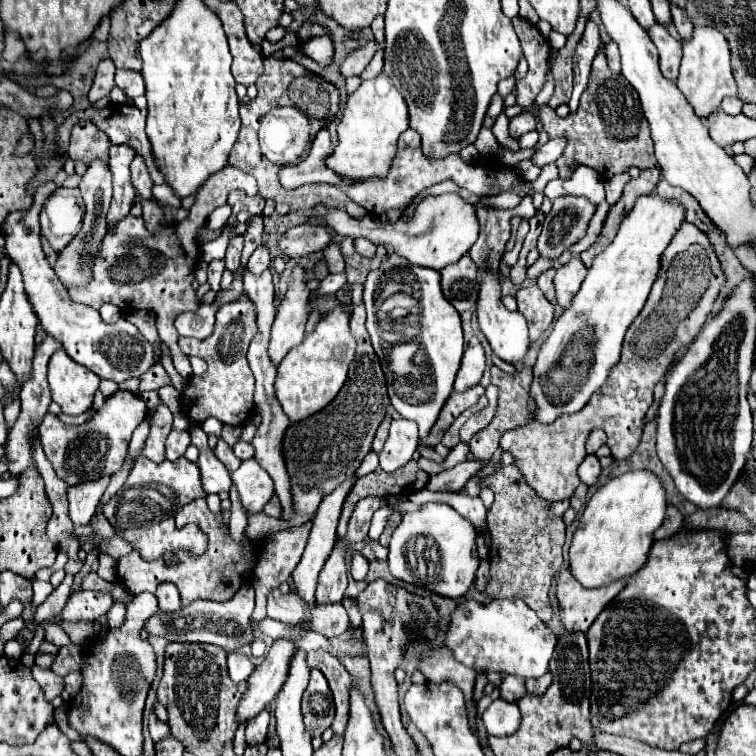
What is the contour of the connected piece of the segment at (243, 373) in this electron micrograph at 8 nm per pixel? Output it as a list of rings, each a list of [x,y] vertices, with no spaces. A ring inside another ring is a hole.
[[[244,295],[242,299],[224,305],[216,313],[216,327],[210,337],[204,341],[192,337],[180,337],[178,345],[184,355],[198,355],[208,363],[206,373],[190,377],[184,393],[182,393],[182,413],[190,419],[190,423],[200,425],[208,417],[216,417],[224,425],[244,425],[254,409],[252,393],[254,393],[254,377],[246,361],[246,351],[256,335],[256,309],[250,299]]]

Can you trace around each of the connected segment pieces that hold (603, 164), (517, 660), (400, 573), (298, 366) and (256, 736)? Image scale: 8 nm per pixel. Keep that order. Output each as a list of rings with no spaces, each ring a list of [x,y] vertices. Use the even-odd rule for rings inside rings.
[[[600,47],[598,55],[594,59],[590,81],[588,81],[586,91],[582,93],[580,107],[576,113],[570,113],[566,119],[558,119],[558,115],[552,113],[552,109],[548,105],[538,105],[538,103],[526,107],[526,111],[536,113],[540,117],[542,127],[546,129],[546,133],[550,137],[566,135],[568,145],[566,145],[562,157],[556,161],[562,179],[568,179],[572,175],[570,167],[574,163],[596,169],[598,175],[604,179],[610,179],[616,173],[624,173],[630,167],[648,169],[648,167],[656,165],[654,143],[650,139],[650,129],[648,129],[646,117],[642,113],[638,93],[626,81],[622,81],[622,79],[618,81],[618,75],[614,75],[608,69],[604,47]],[[610,81],[624,83],[624,85],[606,85]]]
[[[464,599],[452,613],[446,645],[462,665],[472,667],[476,673],[498,671],[528,679],[542,677],[548,671],[556,635],[522,599],[492,599],[486,605]]]
[[[424,503],[422,509],[404,513],[400,525],[392,533],[388,547],[390,573],[396,579],[426,587],[438,595],[460,599],[474,583],[474,575],[480,563],[474,537],[474,525],[458,515],[450,505]]]
[[[346,305],[334,307],[326,313],[306,339],[288,351],[288,355],[278,365],[276,375],[276,397],[292,423],[310,417],[312,413],[326,407],[342,389],[348,367],[356,353],[356,339],[350,335],[350,311]]]
[[[266,709],[260,711],[254,719],[250,719],[246,725],[246,743],[248,745],[264,743],[268,733],[268,723],[270,723],[270,713]]]

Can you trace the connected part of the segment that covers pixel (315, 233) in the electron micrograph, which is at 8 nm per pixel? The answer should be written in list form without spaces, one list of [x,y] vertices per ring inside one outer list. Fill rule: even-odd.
[[[294,225],[278,239],[276,249],[288,257],[304,257],[314,251],[322,251],[330,239],[330,231],[322,225]]]

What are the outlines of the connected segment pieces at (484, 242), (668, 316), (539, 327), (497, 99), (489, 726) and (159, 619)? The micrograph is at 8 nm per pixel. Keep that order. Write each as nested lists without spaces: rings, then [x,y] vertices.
[[[525,196],[516,209],[490,209],[480,207],[478,209],[478,223],[480,223],[480,237],[470,247],[468,255],[476,263],[480,271],[498,273],[500,257],[504,253],[504,245],[510,237],[510,219],[514,215],[535,215],[532,197]]]
[[[684,223],[662,255],[660,271],[644,309],[626,331],[620,363],[612,367],[606,383],[590,397],[590,403],[582,411],[562,415],[550,425],[530,421],[502,435],[500,447],[514,455],[526,483],[542,499],[562,501],[576,491],[580,485],[576,469],[586,457],[586,439],[592,429],[602,427],[606,431],[614,459],[628,459],[634,453],[642,437],[644,415],[654,403],[656,383],[664,377],[676,353],[698,335],[724,285],[726,275],[708,235],[692,223]]]
[[[538,285],[518,289],[516,301],[518,301],[518,311],[528,321],[530,339],[532,341],[542,339],[542,335],[550,329],[554,321],[554,307],[548,303],[544,293],[538,289]]]
[[[496,93],[496,95],[494,95],[494,99],[492,99],[492,103],[490,103],[490,107],[488,107],[488,111],[486,111],[484,127],[492,127],[492,125],[494,125],[494,121],[496,121],[496,117],[502,113],[502,109],[504,109],[502,97]]]
[[[504,699],[492,701],[492,705],[482,715],[484,727],[488,735],[508,737],[520,727],[520,709],[516,703],[508,703]]]
[[[252,585],[240,587],[238,595],[234,599],[216,603],[216,601],[196,601],[190,607],[182,607],[176,613],[160,613],[152,615],[146,623],[144,629],[154,635],[154,637],[164,637],[168,641],[192,641],[192,643],[212,643],[218,645],[226,651],[236,651],[242,645],[252,641],[252,631],[248,627],[250,615],[252,615],[252,605],[246,605],[246,589],[254,589]]]

